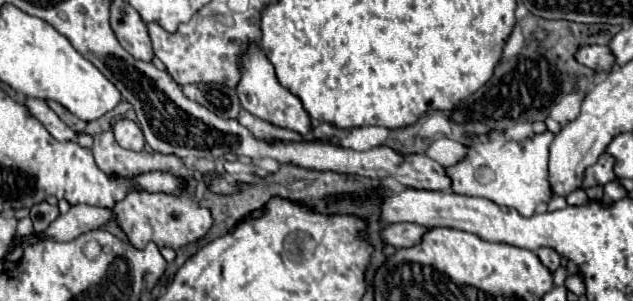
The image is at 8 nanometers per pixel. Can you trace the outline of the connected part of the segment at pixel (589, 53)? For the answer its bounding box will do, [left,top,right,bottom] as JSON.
[574,44,614,72]

